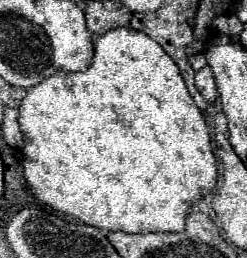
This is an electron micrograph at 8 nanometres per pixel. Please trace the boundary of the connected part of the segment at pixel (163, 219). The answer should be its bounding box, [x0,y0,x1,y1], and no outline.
[18,27,216,233]

